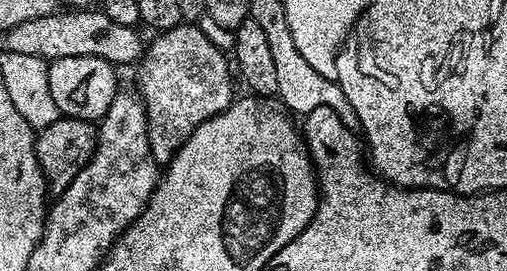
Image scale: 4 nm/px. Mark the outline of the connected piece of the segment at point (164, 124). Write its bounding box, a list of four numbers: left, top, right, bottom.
[137,24,236,164]

